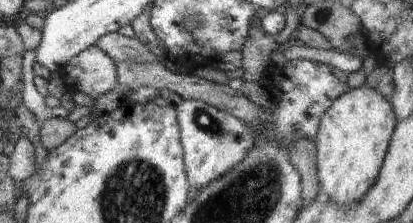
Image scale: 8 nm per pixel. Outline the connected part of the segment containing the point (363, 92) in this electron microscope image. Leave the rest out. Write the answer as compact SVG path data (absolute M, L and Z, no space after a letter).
M366 84L345 91L332 101L321 117L315 137L322 196L337 205L350 205L365 197L379 175L395 126L392 103Z

